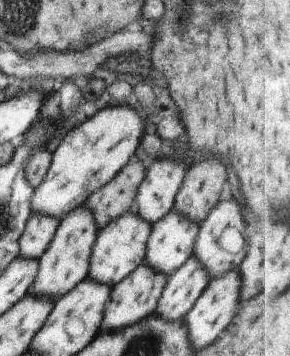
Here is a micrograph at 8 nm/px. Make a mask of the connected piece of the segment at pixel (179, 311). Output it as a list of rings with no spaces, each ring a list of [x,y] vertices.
[[[191,256],[179,269],[167,276],[153,314],[166,321],[183,319],[209,281],[198,259]]]

